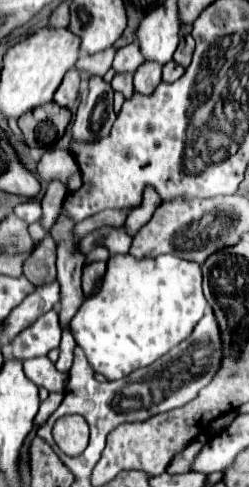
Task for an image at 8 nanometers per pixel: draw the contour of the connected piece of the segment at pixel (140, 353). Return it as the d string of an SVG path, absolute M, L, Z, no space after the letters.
M130 253L124 255L110 255L108 259L108 271L104 275L104 283L98 295L84 301L80 311L74 315L72 335L78 345L86 351L86 357L96 373L106 375L106 379L122 379L122 375L128 375L130 371L138 367L146 367L154 363L154 359L162 357L166 351L170 351L174 345L178 345L198 319L206 315L208 307L211 307L202 293L202 269L198 263L190 263L172 255L158 255L158 257L146 257L136 259Z

